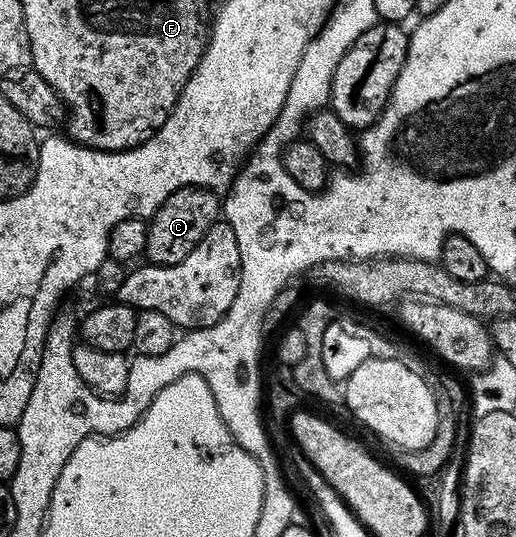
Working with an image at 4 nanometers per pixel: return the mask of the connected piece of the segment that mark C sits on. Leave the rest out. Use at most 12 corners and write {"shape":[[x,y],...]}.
{"shape":[[176,189],[151,215],[145,257],[178,264],[216,224],[219,195]]}

